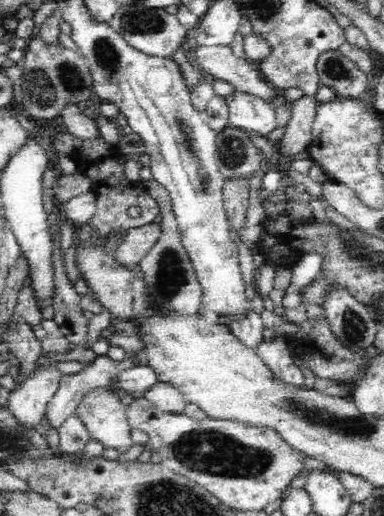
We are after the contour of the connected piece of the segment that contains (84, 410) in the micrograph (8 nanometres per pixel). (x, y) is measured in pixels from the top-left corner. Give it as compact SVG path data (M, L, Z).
M96 386L79 399L74 414L84 423L91 438L122 453L135 444L131 439L132 429L126 424L124 407L110 387Z

